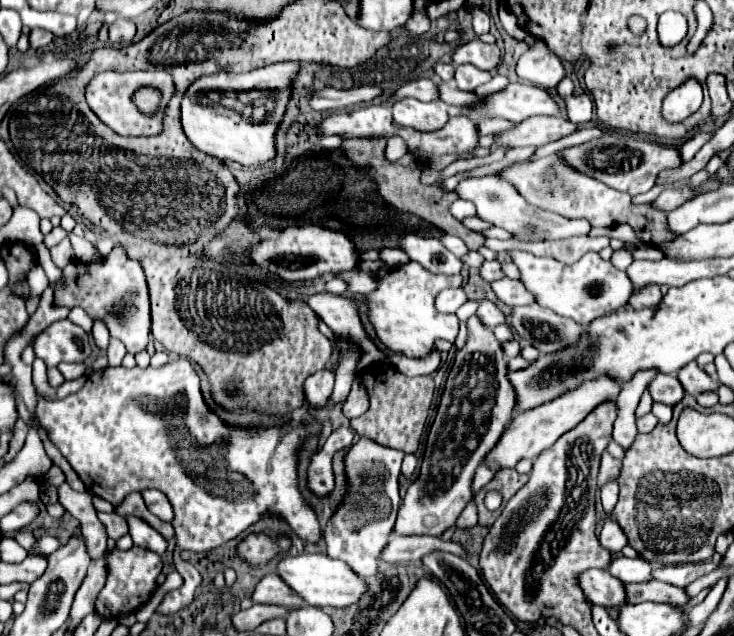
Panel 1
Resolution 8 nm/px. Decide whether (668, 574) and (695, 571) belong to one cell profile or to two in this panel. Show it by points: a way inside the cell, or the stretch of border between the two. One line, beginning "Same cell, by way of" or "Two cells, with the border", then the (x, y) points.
Same cell, by way of (693, 570)

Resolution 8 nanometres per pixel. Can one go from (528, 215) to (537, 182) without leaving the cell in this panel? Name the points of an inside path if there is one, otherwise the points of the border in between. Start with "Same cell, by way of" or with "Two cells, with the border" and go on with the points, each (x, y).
Two cells, with the border (509, 182), (516, 186), (520, 194), (524, 196), (525, 201), (528, 201), (532, 206), (537, 206), (557, 214)

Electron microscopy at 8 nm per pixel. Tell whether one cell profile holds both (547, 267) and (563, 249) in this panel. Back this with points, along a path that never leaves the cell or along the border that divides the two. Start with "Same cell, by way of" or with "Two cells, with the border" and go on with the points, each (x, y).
Two cells, with the border (510, 250), (516, 249), (531, 252), (539, 257), (552, 257), (569, 265), (580, 260), (585, 253), (591, 251), (599, 253)

